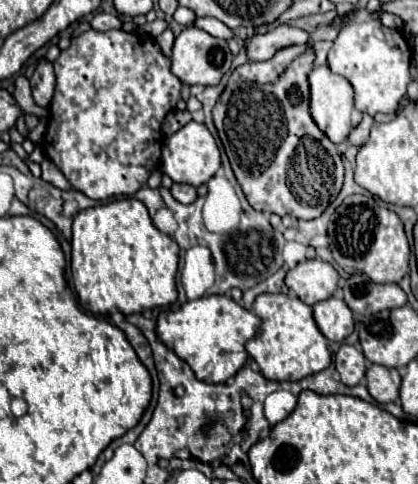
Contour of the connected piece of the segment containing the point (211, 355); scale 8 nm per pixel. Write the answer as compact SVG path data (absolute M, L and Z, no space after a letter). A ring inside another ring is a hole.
M206 295L194 301L186 301L178 309L162 311L158 315L156 333L158 339L172 349L182 361L190 365L194 375L204 383L224 383L238 373L246 363L248 353L244 343L252 339L260 329L260 317L240 307L228 295Z

